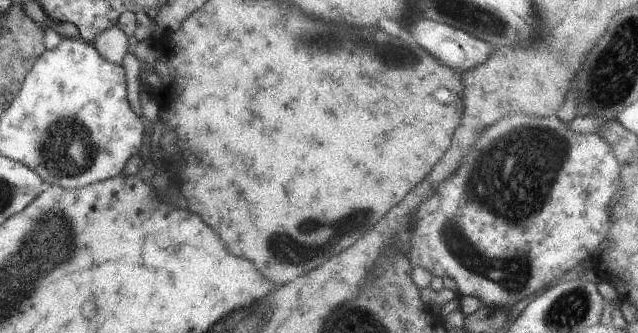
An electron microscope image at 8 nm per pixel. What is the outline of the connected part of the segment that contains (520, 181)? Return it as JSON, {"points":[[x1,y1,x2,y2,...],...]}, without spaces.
{"points":[[525,113,505,115,503,119,495,121,495,125,487,127,485,133,479,137,479,141,475,141,471,153,467,153,463,165,459,167,459,171,455,171,451,175,449,183,443,183,443,187,439,187,431,195,431,199,425,199,421,205,417,205,411,227,409,227,409,235,411,235,409,253,407,253,409,263,412,266,427,269,435,277,445,276,452,279,455,282,457,294,477,297,481,306,512,307,528,295,541,291,546,285,556,284,567,277,572,268,577,268,577,264,593,255,593,249,603,241,603,237,609,229,607,203,617,189,617,181,619,181,617,167,619,167,617,159,613,157,609,145,601,137,587,133,571,133,571,129,567,129,566,123,559,121,554,115,549,117,533,117,533,115,525,115]]}

